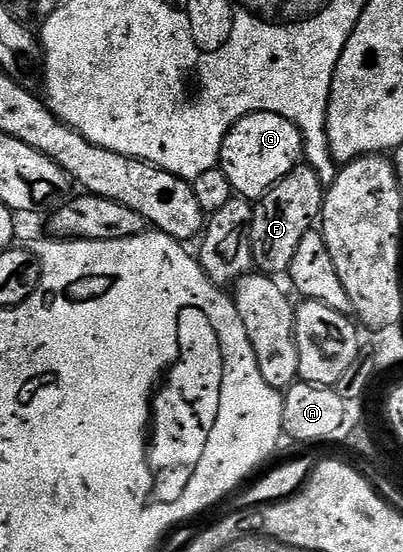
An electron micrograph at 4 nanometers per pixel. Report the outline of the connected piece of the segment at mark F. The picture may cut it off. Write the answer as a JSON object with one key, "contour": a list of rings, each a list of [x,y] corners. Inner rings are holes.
{"contour":[[[301,165],[286,173],[286,177],[275,183],[253,206],[250,249],[257,272],[272,276],[288,270],[302,237],[317,226],[320,210],[324,208],[325,190],[314,169]]]}

